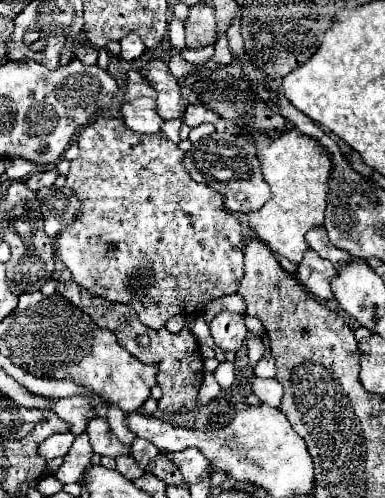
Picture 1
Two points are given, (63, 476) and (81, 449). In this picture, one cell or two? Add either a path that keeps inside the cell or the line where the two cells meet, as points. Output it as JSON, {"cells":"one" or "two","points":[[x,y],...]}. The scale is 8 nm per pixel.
{"cells":"one","points":[[73,463]]}

